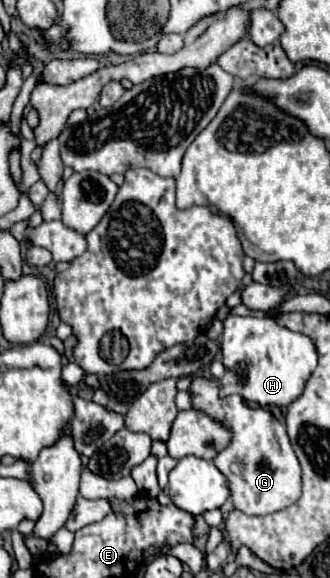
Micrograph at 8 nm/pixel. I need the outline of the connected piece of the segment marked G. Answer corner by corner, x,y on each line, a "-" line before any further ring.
194,377
188,391
192,409
206,413
212,421
222,423
232,433
228,447
214,457
214,465
228,477
234,507
246,515
268,515
290,507
300,497
302,477
286,427
268,409
248,405
240,395
228,395
222,399
214,379

